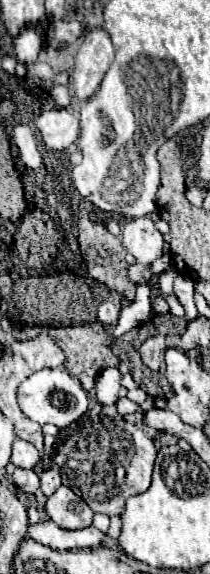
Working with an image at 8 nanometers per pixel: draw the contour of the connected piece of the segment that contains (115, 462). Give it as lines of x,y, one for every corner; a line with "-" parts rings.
113,418
93,422
89,428
71,436
57,452
55,464
61,470
61,482
71,486
95,514
121,516
125,500
151,486
155,456
157,450
153,440
147,438
139,426
125,422
123,418

